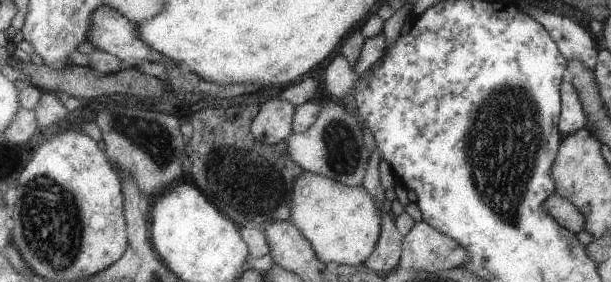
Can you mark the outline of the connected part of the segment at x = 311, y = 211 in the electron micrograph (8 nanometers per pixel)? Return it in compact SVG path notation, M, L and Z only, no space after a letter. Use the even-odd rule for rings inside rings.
M301 171L297 175L297 181L295 181L295 189L293 189L293 195L291 195L291 205L290 205L290 221L293 222L303 233L304 236L310 243L314 246L315 253L318 255L318 258L322 260L323 263L335 262L339 265L358 265L363 264L371 254L374 253L373 249L378 245L377 239L381 237L381 217L383 217L383 212L379 211L378 204L375 203L373 196L364 188L363 186L355 187L348 186L339 181L329 179L327 176L315 175L309 171Z

